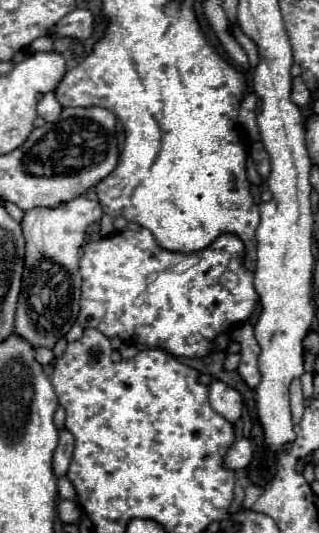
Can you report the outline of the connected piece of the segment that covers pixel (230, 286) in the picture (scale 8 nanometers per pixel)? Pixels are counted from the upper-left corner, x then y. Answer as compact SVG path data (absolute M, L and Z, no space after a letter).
M125 229L87 243L83 247L79 271L83 283L77 323L83 329L99 329L105 337L119 337L121 341L133 345L159 347L175 357L203 357L213 347L213 339L229 327L247 321L257 303L253 273L243 267L243 243L235 235L221 235L207 249L183 254L157 247L151 231L147 229Z

